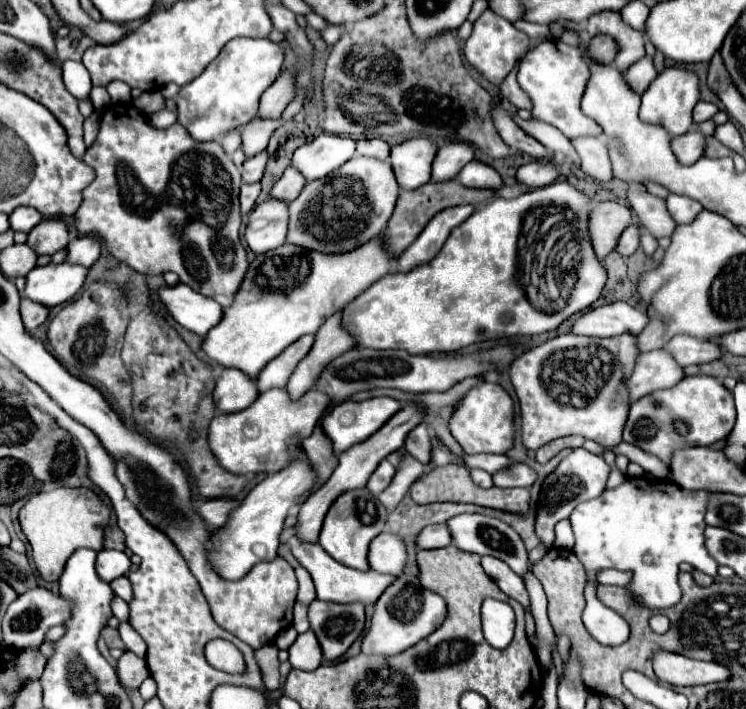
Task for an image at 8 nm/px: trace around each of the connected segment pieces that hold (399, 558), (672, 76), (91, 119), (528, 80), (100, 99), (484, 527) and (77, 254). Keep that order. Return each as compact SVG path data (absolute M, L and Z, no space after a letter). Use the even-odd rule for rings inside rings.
M381 532L369 548L369 564L373 570L399 576L407 566L405 540L391 532Z
M671 66L659 72L651 86L643 92L639 118L649 124L659 124L671 132L671 136L681 136L693 128L693 106L699 102L699 78L695 72Z
M94 111L93 114L86 118L83 123L84 142L87 147L90 147L96 139L99 131L99 122L99 114Z
M561 40L543 42L525 54L519 66L517 82L533 100L533 116L559 128L569 140L579 136L599 136L601 126L581 112L581 96L587 86L587 64L581 58L579 48Z
M93 87L90 93L90 99L95 110L102 110L111 101L105 87Z
M459 514L455 518L451 518L447 522L449 530L451 530L451 536L453 536L453 544L459 546L461 550L465 552L475 552L479 556L485 556L485 554L491 554L503 562L509 564L509 568L523 576L529 572L529 558L527 558L527 550L523 546L523 540L519 538L519 534L507 526L505 522L497 520L497 518L491 518L491 516L485 516L485 514Z
M79 236L77 240L73 240L67 246L67 250L69 250L67 262L75 262L75 264L81 264L85 268L91 268L91 264L101 254L101 244L95 236Z

